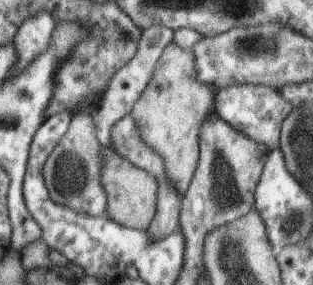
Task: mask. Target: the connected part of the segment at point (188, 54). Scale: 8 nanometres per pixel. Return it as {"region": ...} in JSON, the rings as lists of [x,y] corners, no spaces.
{"region":[[[174,41],[164,50],[163,61],[156,64],[156,69],[146,91],[134,105],[130,115],[138,127],[141,144],[152,148],[163,159],[167,177],[180,196],[185,196],[193,177],[197,173],[201,158],[201,127],[205,119],[215,111],[216,89],[210,84],[202,83],[197,78],[196,56],[192,51],[181,48]]]}

